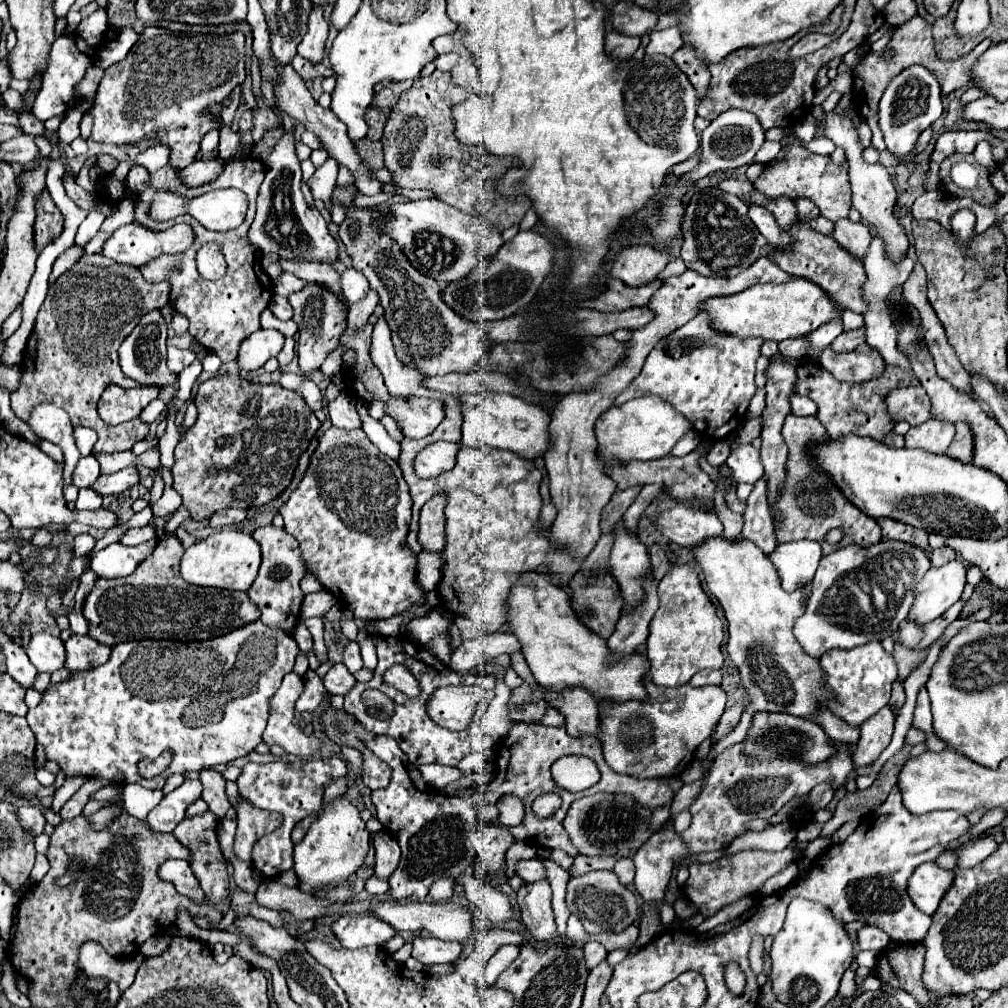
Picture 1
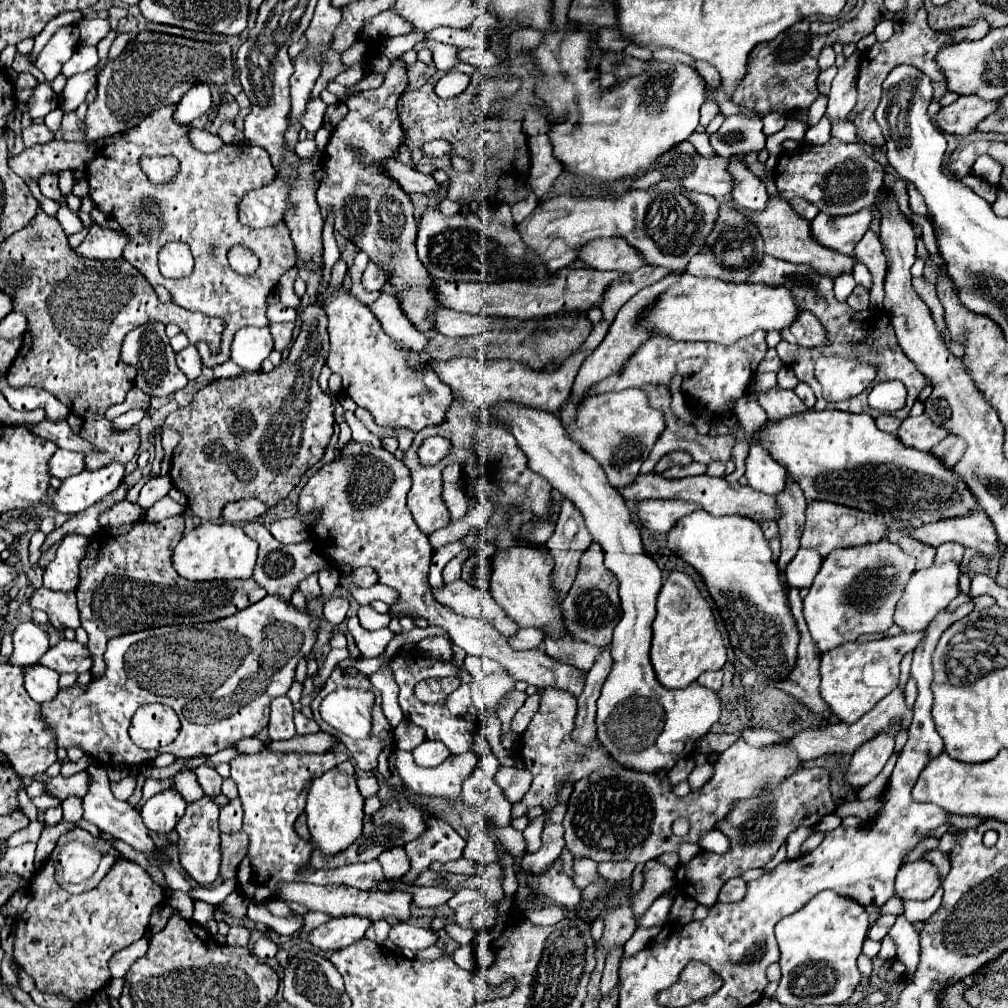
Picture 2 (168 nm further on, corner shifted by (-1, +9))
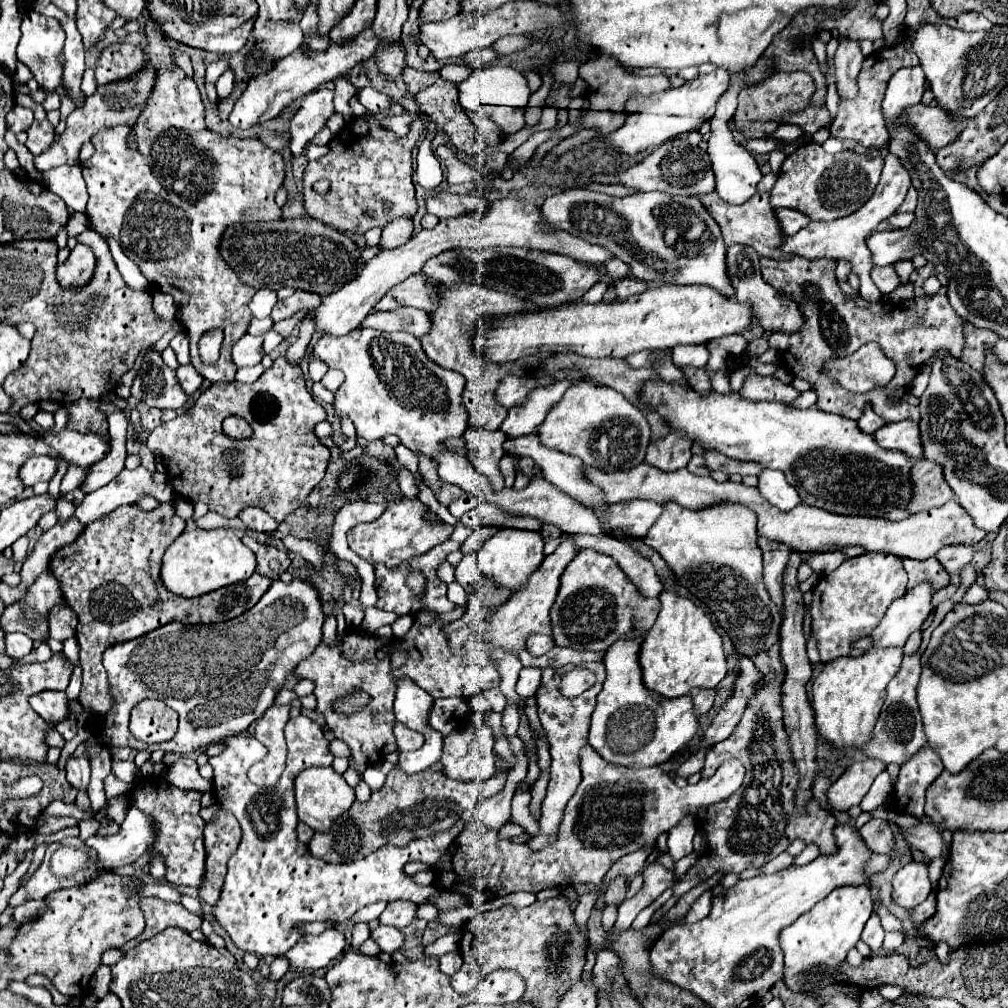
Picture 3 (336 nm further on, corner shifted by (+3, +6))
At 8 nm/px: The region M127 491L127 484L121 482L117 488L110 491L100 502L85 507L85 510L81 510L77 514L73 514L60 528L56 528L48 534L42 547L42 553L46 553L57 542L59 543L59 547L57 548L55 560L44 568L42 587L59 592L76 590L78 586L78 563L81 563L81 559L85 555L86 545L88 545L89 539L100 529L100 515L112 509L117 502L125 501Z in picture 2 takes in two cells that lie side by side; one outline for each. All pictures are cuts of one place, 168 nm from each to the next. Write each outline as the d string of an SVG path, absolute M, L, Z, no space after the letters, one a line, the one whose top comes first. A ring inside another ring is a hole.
M121 482L117 488L110 491L100 502L85 507L85 510L81 510L77 514L73 514L60 528L56 528L48 534L42 547L42 553L46 553L51 549L51 546L60 542L65 534L74 533L86 536L88 539L93 537L100 529L100 515L112 509L117 502L125 501L127 491L127 484Z
M65 534L57 548L57 556L44 568L43 586L59 592L75 591L78 586L78 563L86 552L86 536Z

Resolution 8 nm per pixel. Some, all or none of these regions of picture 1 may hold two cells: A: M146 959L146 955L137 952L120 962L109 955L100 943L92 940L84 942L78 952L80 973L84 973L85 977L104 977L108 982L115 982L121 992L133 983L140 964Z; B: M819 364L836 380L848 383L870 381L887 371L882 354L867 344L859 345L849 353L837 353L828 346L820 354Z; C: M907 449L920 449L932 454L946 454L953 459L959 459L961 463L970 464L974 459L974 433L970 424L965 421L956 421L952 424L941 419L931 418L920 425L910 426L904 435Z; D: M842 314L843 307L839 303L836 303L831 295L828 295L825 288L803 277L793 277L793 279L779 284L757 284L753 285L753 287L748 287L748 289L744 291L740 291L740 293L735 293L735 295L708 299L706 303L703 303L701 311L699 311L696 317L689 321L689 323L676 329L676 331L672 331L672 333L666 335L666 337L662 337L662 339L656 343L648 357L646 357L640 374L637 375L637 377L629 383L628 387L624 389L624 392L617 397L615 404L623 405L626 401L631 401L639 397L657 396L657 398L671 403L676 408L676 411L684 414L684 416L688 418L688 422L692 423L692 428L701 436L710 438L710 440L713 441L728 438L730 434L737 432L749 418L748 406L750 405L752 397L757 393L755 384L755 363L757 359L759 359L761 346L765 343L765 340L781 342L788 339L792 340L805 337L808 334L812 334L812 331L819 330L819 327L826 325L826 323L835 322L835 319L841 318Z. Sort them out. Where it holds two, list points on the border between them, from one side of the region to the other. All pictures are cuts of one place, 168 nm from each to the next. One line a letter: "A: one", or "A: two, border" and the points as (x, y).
A: one
B: one
C: two, border (955, 424), (953, 439), (945, 453)
D: two, border (701, 310), (709, 315), (710, 323), (717, 330), (743, 338), (761, 336), (765, 339)

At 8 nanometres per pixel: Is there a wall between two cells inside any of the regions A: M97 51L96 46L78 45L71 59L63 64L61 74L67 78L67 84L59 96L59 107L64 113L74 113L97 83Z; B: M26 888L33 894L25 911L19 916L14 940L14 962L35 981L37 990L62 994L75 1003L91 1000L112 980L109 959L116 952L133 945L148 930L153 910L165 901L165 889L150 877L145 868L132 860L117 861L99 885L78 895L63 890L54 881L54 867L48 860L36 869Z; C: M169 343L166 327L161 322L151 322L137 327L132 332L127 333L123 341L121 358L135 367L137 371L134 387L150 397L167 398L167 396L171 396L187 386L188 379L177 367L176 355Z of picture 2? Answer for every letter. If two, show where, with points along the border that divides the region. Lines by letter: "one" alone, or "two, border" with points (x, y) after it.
A: two, border (95, 67), (87, 71), (75, 73), (67, 79)
B: one
C: one

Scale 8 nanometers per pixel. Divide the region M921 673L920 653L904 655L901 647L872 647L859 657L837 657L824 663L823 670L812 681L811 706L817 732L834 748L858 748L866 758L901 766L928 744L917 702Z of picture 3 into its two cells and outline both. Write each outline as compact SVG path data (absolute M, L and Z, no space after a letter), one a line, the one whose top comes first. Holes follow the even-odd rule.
M901 647L875 648L864 651L859 657L837 657L824 663L823 670L813 682L811 706L814 710L814 721L817 732L834 748L860 748L872 736L881 708L886 698L886 688L900 669L904 650Z
M920 653L904 655L899 671L887 685L885 702L876 725L873 726L872 736L859 748L866 758L876 758L883 761L883 764L896 763L901 766L928 744L917 702L921 673Z

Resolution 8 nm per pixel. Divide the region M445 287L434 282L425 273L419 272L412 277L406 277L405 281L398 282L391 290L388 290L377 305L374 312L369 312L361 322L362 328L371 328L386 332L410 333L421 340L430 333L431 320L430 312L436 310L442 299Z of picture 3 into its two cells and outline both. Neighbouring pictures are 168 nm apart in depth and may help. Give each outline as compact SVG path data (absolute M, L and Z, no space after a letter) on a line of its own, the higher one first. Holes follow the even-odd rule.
M419 272L412 277L406 277L405 281L398 282L398 285L388 290L374 306L374 310L389 312L398 308L414 307L430 313L438 308L444 292L443 285Z
M404 307L389 312L369 312L361 326L378 331L410 333L421 340L430 333L431 320L428 311Z

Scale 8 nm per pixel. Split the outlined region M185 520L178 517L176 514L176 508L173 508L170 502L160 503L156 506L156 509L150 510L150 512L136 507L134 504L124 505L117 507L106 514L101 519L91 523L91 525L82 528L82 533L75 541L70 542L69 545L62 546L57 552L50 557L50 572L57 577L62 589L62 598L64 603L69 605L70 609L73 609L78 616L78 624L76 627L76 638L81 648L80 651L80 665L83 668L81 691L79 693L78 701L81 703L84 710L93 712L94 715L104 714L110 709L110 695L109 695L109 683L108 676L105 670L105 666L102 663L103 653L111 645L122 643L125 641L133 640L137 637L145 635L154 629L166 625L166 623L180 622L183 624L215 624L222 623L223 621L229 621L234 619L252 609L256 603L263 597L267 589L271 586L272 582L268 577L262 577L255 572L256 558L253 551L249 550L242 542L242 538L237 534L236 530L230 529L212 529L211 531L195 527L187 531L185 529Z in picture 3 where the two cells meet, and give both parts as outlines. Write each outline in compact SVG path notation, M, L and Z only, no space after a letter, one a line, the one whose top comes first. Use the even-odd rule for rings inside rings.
M170 502L160 503L150 512L136 507L134 504L117 507L101 519L82 528L82 533L69 545L62 546L50 557L50 572L57 577L62 589L64 603L69 605L78 616L76 638L81 648L80 665L83 668L81 691L78 701L84 710L94 715L104 714L110 709L108 676L102 663L103 653L111 645L133 640L145 635L166 623L180 622L183 624L215 624L234 619L252 609L263 597L272 582L268 577L253 572L247 580L233 583L226 587L204 593L195 598L177 596L169 592L162 584L161 564L167 547L185 530L185 520L178 517L176 508Z
M195 527L187 531L183 530L181 535L167 547L162 557L161 580L162 584L169 589L169 592L182 597L197 597L204 593L216 591L221 587L240 581L247 580L256 569L256 558L253 551L249 550L242 542L242 538L236 530L230 529L212 529L211 531Z

